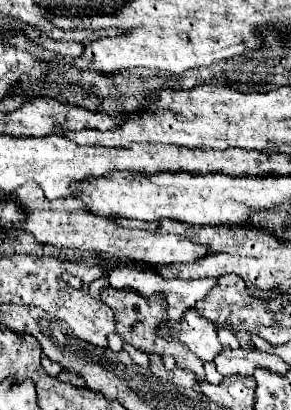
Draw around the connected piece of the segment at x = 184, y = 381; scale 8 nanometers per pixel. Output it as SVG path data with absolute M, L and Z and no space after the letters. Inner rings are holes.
M174 367L174 377L172 379L168 379L172 385L178 385L178 387L196 387L196 385L200 385L200 379L196 379L196 375L194 373L190 373L188 369L178 369L178 367Z

